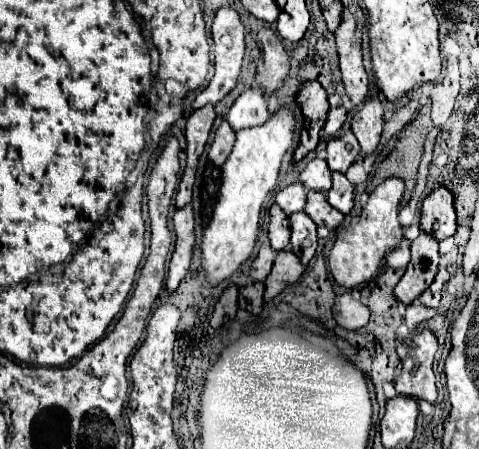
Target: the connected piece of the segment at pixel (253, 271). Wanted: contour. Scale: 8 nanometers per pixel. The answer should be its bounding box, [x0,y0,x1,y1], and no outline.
[250,244,276,282]

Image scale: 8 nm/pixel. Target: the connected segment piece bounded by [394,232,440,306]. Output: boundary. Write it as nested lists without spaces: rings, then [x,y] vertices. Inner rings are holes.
[[[422,232],[412,242],[412,260],[394,288],[394,298],[406,306],[412,304],[432,284],[438,272],[438,258],[438,242]]]

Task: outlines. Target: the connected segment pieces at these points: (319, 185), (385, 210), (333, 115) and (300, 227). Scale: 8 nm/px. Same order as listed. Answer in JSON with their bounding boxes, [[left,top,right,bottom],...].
[[300,158,330,192],[330,178,404,288],[324,94,346,136],[290,212,318,266]]

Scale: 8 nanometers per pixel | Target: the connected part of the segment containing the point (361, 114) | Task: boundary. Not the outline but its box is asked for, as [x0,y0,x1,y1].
[352,98,384,154]

